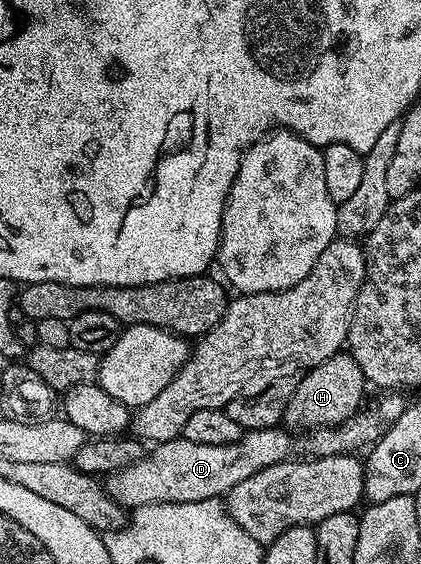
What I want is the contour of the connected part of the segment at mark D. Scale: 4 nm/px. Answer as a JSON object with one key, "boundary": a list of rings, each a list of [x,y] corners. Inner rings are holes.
{"boundary":[[[387,391],[366,407],[360,408],[359,412],[342,421],[340,425],[320,425],[318,427],[308,428],[300,437],[294,437],[292,430],[287,427],[276,427],[274,429],[253,429],[244,432],[241,439],[233,443],[193,443],[187,441],[182,435],[173,441],[161,441],[154,446],[155,449],[148,452],[136,465],[130,465],[124,469],[118,469],[117,472],[110,474],[106,478],[105,488],[110,493],[114,501],[119,502],[124,507],[138,507],[141,505],[156,505],[157,503],[193,503],[201,499],[213,499],[214,497],[222,498],[230,493],[237,483],[242,483],[244,479],[249,479],[249,475],[257,475],[270,465],[276,465],[282,461],[292,459],[307,459],[312,457],[332,457],[349,453],[358,454],[358,449],[366,450],[368,447],[381,440],[387,434],[387,428],[390,427],[396,419],[403,414],[405,408],[404,394],[399,391]]]}

